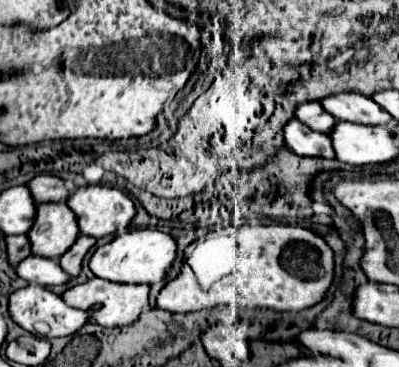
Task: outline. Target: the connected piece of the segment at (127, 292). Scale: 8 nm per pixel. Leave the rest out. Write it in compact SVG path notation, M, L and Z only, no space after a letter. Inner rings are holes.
M92 278L84 284L76 284L76 286L68 288L60 296L72 308L90 312L90 322L96 322L106 328L114 328L114 326L128 326L128 324L136 322L136 318L142 314L142 310L148 304L148 292L150 292L150 286L146 286L146 284L134 286L134 284L116 284L116 282L106 282L102 278ZM94 306L100 306L100 308L92 310Z

